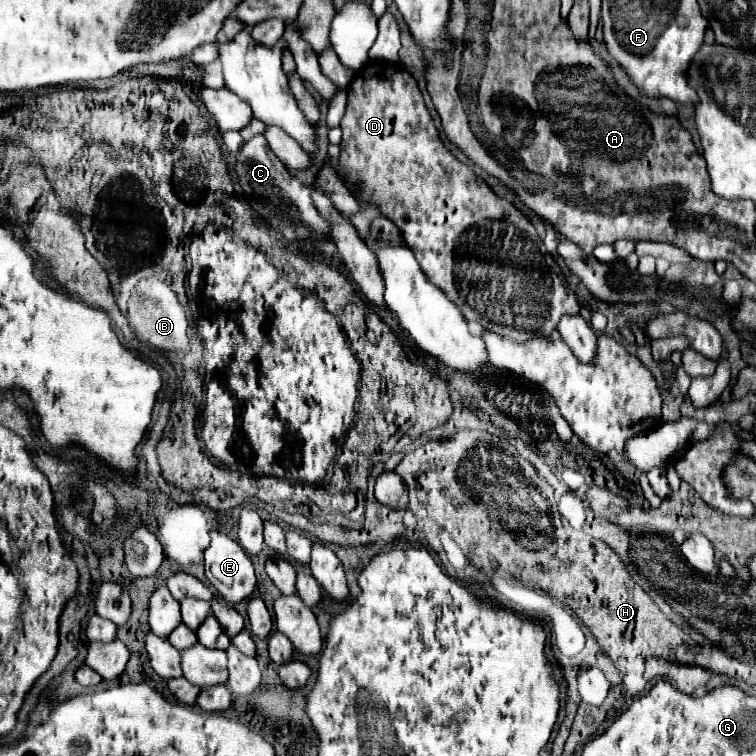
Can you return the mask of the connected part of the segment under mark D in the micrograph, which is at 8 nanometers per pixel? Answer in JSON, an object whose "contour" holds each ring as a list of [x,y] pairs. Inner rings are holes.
{"contour":[[[378,64],[362,68],[350,84],[348,108],[340,128],[342,142],[338,162],[342,162],[342,170],[347,175],[346,188],[357,199],[376,206],[402,230],[406,244],[414,250],[418,262],[422,262],[422,270],[426,270],[430,282],[446,292],[468,322],[504,338],[524,342],[530,338],[550,336],[558,328],[558,318],[566,314],[580,314],[576,292],[568,288],[566,278],[556,276],[550,268],[546,268],[544,254],[548,252],[544,250],[538,234],[534,234],[526,224],[524,214],[516,208],[506,210],[504,206],[512,206],[512,202],[506,198],[494,198],[496,194],[486,186],[486,182],[468,182],[470,170],[440,140],[440,134],[424,106],[418,84],[406,70]],[[358,182],[359,188],[353,190],[353,185]],[[498,228],[506,238],[494,238]],[[470,254],[538,254],[538,262],[532,264],[532,260],[526,260],[526,264],[514,264],[504,260],[498,264]]]}

